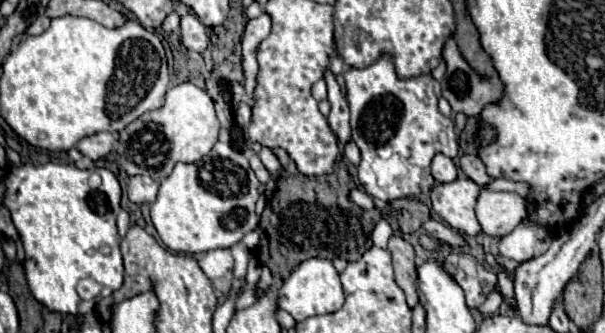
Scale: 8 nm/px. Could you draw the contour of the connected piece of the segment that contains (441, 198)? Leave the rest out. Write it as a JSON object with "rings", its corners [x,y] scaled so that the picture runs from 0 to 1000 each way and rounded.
{"rings":[[[754,538],[747,550],[724,550],[714,568],[714,628],[747,688],[767,706],[793,706],[797,682],[787,658],[787,598],[797,562],[780,538]]]}

